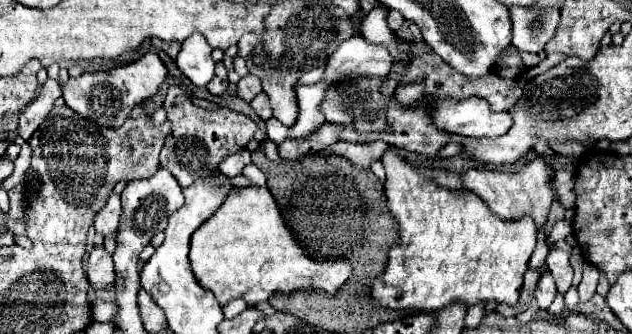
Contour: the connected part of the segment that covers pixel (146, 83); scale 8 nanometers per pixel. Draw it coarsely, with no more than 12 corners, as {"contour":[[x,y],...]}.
{"contour":[[150,51],[62,83],[78,115],[120,127],[166,77]]}

